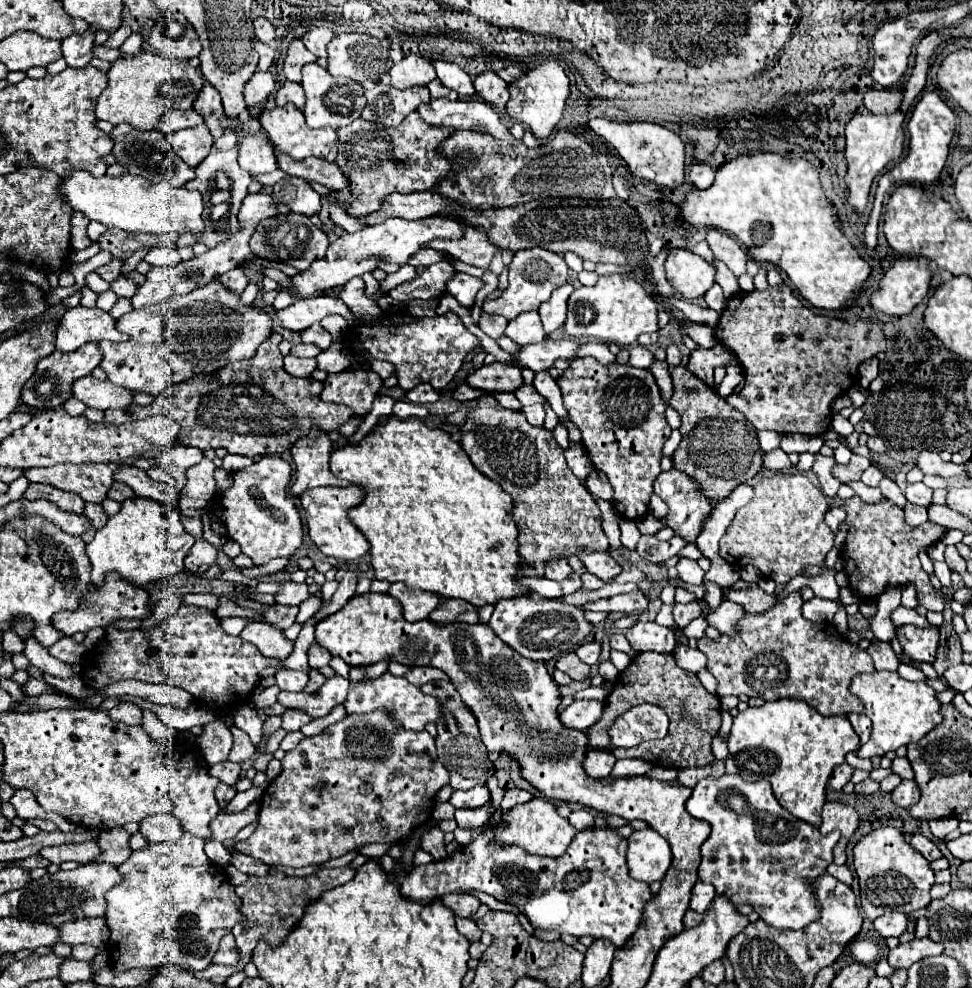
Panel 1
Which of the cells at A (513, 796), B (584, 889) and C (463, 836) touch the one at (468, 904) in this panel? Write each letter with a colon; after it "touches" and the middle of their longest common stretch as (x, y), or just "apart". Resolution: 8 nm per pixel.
A: apart
B: touches (454, 893)
C: apart

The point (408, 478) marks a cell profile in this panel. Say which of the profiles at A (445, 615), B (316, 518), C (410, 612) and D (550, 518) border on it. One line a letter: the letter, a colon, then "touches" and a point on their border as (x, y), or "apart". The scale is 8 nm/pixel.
A: touches (461, 599)
B: touches (353, 521)
C: touches (417, 588)
D: touches (502, 489)

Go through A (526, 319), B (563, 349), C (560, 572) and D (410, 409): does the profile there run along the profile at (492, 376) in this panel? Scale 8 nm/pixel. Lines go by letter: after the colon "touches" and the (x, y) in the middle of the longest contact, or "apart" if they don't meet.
A: apart
B: touches (515, 365)
C: apart
D: apart

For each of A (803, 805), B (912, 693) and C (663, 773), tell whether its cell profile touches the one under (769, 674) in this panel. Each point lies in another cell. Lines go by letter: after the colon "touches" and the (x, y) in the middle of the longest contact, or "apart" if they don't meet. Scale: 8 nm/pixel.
A: touches (809, 705)
B: touches (857, 695)
C: apart

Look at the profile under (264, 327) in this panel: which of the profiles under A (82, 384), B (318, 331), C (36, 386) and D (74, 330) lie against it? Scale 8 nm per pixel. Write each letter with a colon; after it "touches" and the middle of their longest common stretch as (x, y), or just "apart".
A: touches (121, 385)
B: apart
C: touches (102, 352)
D: touches (121, 332)

